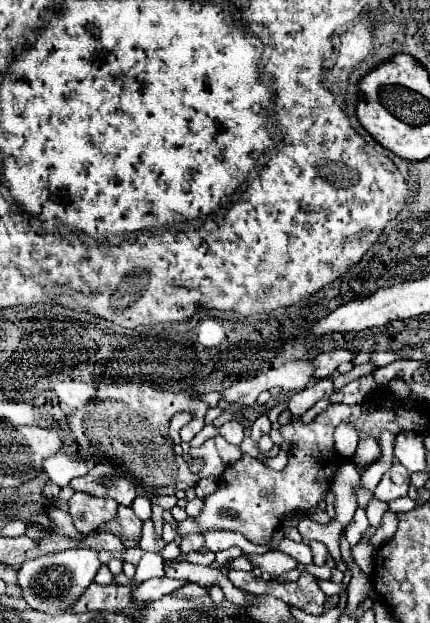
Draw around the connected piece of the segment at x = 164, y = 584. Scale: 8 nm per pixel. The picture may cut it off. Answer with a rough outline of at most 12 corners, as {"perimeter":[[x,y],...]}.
{"perimeter":[[166,576],[140,584],[134,602],[144,606],[186,586],[186,580]]}

